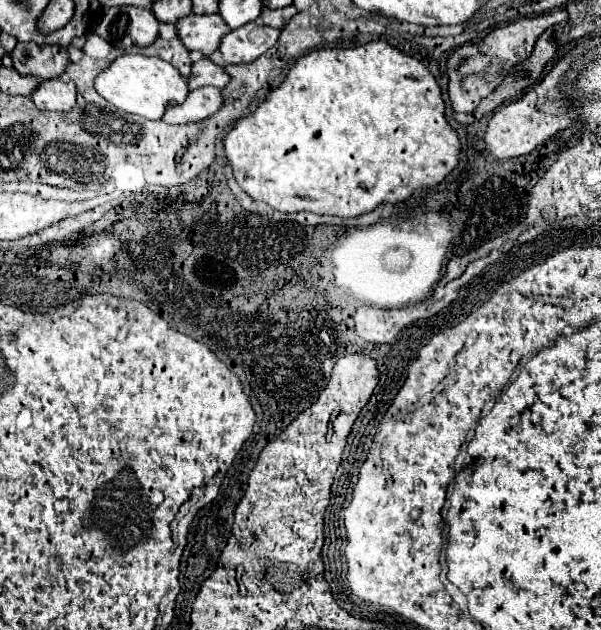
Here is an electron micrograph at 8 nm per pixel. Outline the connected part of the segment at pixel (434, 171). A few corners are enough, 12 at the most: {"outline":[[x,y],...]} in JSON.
{"outline":[[315,50],[225,136],[281,212],[355,218],[445,180],[427,66]]}

